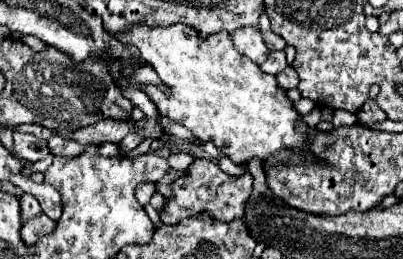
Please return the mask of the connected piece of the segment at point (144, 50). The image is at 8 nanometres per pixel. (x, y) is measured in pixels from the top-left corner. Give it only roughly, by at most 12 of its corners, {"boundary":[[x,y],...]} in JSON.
{"boundary":[[116,34],[160,80],[162,116],[234,164],[322,160],[302,114],[230,34]]}

